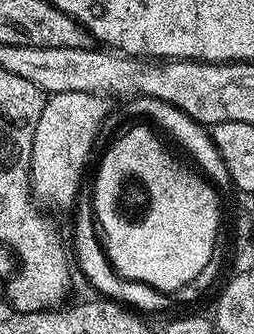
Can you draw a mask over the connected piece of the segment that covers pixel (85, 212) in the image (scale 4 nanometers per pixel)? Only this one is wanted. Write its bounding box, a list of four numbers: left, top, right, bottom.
[73,171,167,311]

